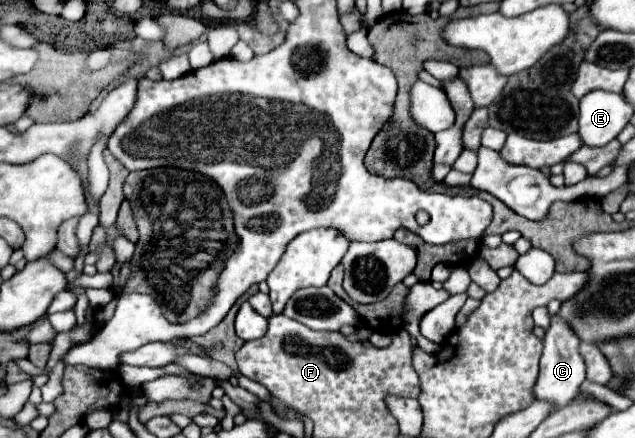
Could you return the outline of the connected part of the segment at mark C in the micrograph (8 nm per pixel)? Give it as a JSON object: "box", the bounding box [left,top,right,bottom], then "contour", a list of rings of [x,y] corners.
{"box":[534,316,586,408],"contour":[[[552,316],[552,324],[544,336],[544,352],[540,358],[540,376],[538,376],[538,382],[534,388],[536,398],[554,402],[556,408],[560,408],[560,406],[566,406],[568,402],[572,402],[576,398],[576,394],[580,394],[580,384],[586,378],[586,366],[584,366],[584,360],[582,360],[578,348],[580,348],[580,338],[572,330],[572,326],[564,318]]]}

